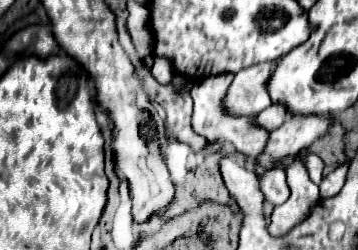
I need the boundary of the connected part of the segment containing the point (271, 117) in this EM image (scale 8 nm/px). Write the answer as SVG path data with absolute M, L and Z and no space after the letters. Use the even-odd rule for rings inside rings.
M275 102L275 104L271 104L271 108L267 108L261 114L257 114L257 124L259 126L265 126L267 130L275 130L287 118L289 118L287 106L283 102Z

